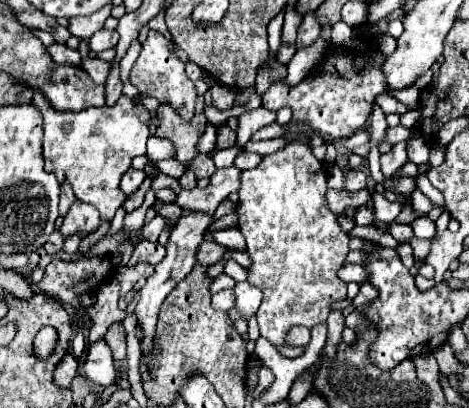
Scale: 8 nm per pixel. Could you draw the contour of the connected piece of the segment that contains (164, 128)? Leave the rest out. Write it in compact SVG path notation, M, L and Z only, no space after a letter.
M159 106L157 118L159 118L159 128L155 134L173 140L177 148L177 160L185 168L183 176L179 178L179 184L187 190L197 188L197 178L195 178L195 172L191 170L191 162L199 156L197 142L205 134L207 118L193 116L191 120L181 120L179 114L171 106Z

